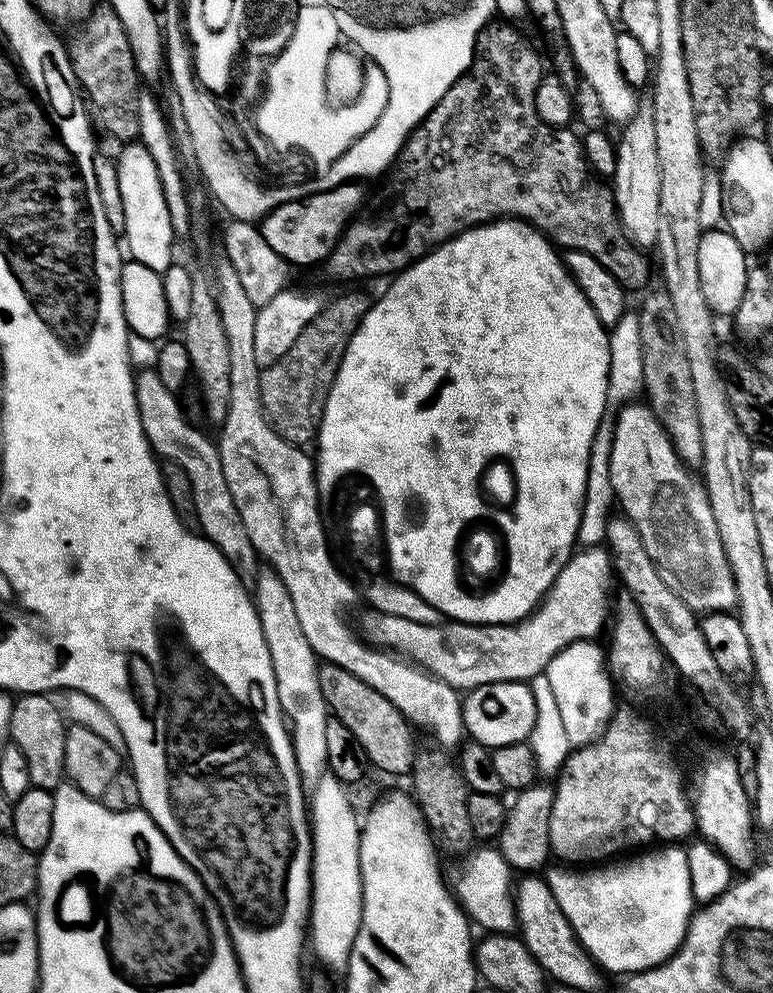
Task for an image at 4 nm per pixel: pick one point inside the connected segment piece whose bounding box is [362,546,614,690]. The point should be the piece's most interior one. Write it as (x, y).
(463, 655)

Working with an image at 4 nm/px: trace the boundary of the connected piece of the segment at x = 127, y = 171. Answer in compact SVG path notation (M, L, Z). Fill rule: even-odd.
M128 142L121 148L124 149L121 150L120 156L118 155L116 169L118 170L118 190L122 190L122 210L126 218L126 226L122 233L123 239L128 239L126 252L131 259L142 262L142 266L150 266L150 270L163 274L174 263L174 256L172 256L174 235L170 224L170 210L166 208L162 182L158 178L158 166L154 166L154 158L150 156L150 150L142 143Z

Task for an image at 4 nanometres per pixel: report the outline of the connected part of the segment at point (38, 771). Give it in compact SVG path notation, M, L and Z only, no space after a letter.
M24 694L13 703L10 714L11 743L22 750L26 766L30 766L32 787L55 790L65 779L64 747L66 746L66 720L58 704L48 694Z

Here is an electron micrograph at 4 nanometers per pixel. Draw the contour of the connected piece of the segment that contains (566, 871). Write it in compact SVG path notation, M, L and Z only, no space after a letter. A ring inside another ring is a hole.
M660 846L657 852L644 850L633 860L620 858L603 866L592 866L587 870L573 870L568 866L556 866L546 876L548 889L554 894L562 914L576 931L580 945L605 973L628 972L635 974L645 968L655 968L675 954L684 936L688 933L688 921L694 915L694 901L691 892L689 853L680 846Z

